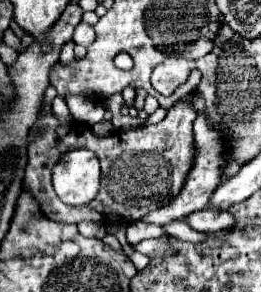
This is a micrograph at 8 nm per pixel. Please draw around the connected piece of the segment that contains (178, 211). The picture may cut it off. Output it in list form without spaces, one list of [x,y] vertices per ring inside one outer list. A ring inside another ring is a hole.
[[[204,113],[198,115],[198,119],[194,121],[194,145],[196,145],[196,157],[194,157],[194,169],[190,171],[190,177],[186,179],[186,185],[182,187],[182,193],[170,201],[166,207],[162,209],[154,209],[154,213],[148,213],[146,217],[142,217],[142,223],[154,223],[158,227],[164,227],[172,221],[180,221],[186,219],[190,213],[200,211],[206,207],[212,191],[218,187],[220,183],[220,167],[226,163],[224,157],[224,145],[222,145],[222,137],[220,133],[214,133],[214,129],[208,125]]]

